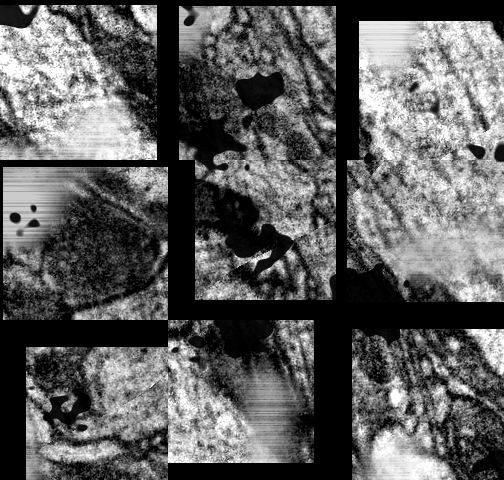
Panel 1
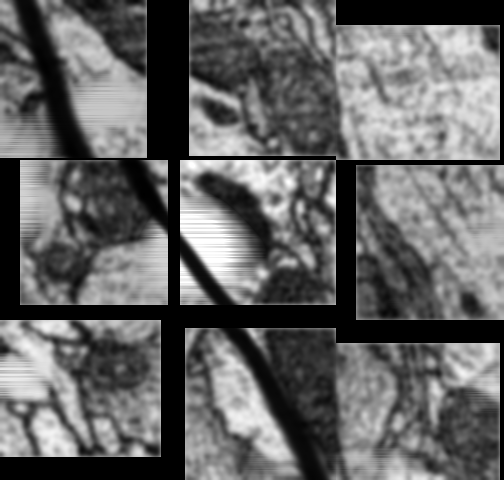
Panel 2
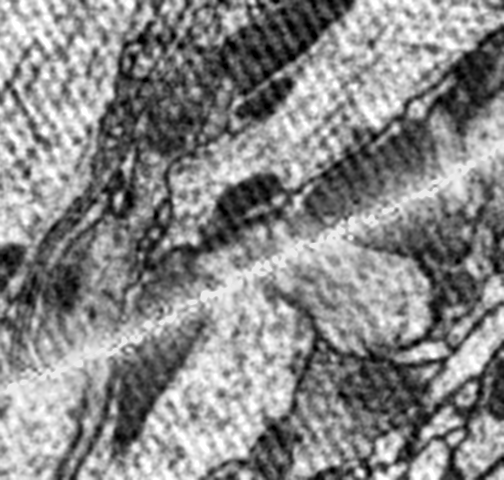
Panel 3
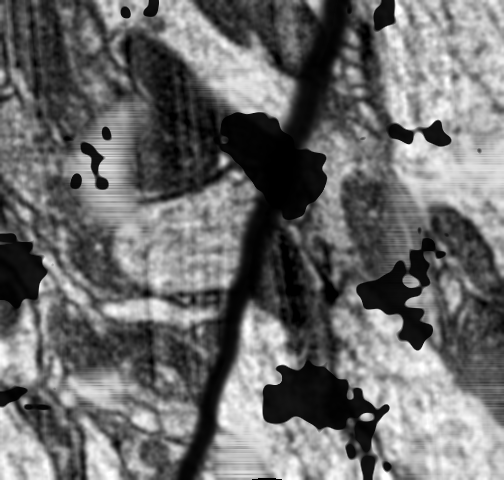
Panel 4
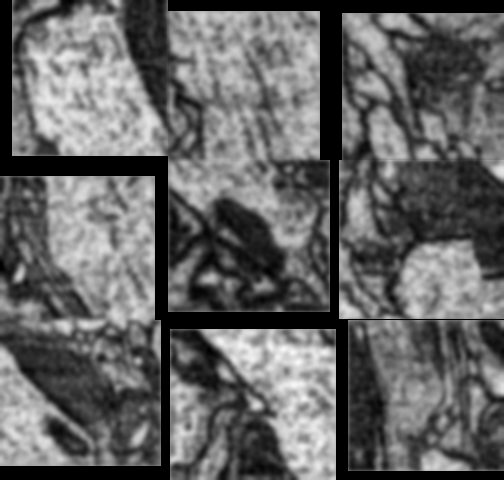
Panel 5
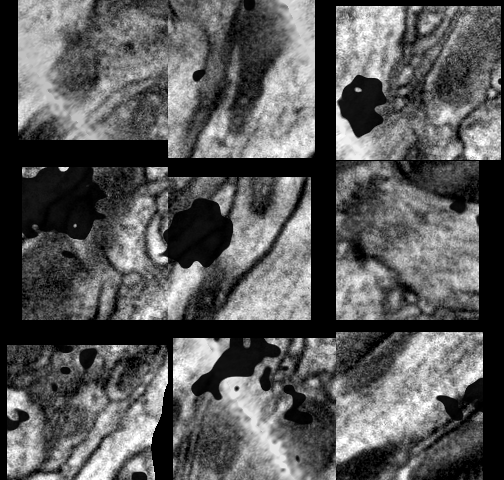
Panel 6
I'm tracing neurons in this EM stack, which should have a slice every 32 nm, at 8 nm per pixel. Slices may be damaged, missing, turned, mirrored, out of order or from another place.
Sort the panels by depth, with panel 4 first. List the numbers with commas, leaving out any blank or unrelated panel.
4, 1, 6, 3, 5, 2

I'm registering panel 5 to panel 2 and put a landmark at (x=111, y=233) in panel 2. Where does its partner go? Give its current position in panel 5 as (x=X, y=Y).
(x=423, y=232)

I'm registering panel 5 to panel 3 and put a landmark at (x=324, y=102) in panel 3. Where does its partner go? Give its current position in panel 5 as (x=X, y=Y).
(x=3, y=430)

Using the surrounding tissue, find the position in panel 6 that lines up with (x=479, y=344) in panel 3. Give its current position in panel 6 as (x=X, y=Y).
(x=98, y=472)

